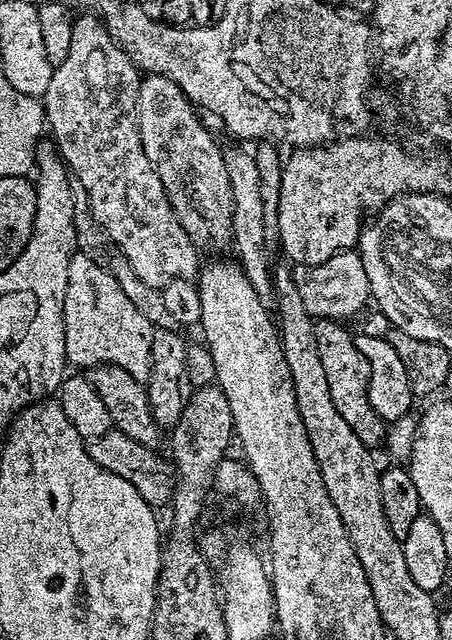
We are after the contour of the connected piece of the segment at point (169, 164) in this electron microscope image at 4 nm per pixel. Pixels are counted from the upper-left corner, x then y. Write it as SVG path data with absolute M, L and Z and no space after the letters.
M146 74L138 86L138 129L144 154L160 174L168 202L195 248L222 248L231 243L234 199L224 148L202 125L199 109L167 76Z

